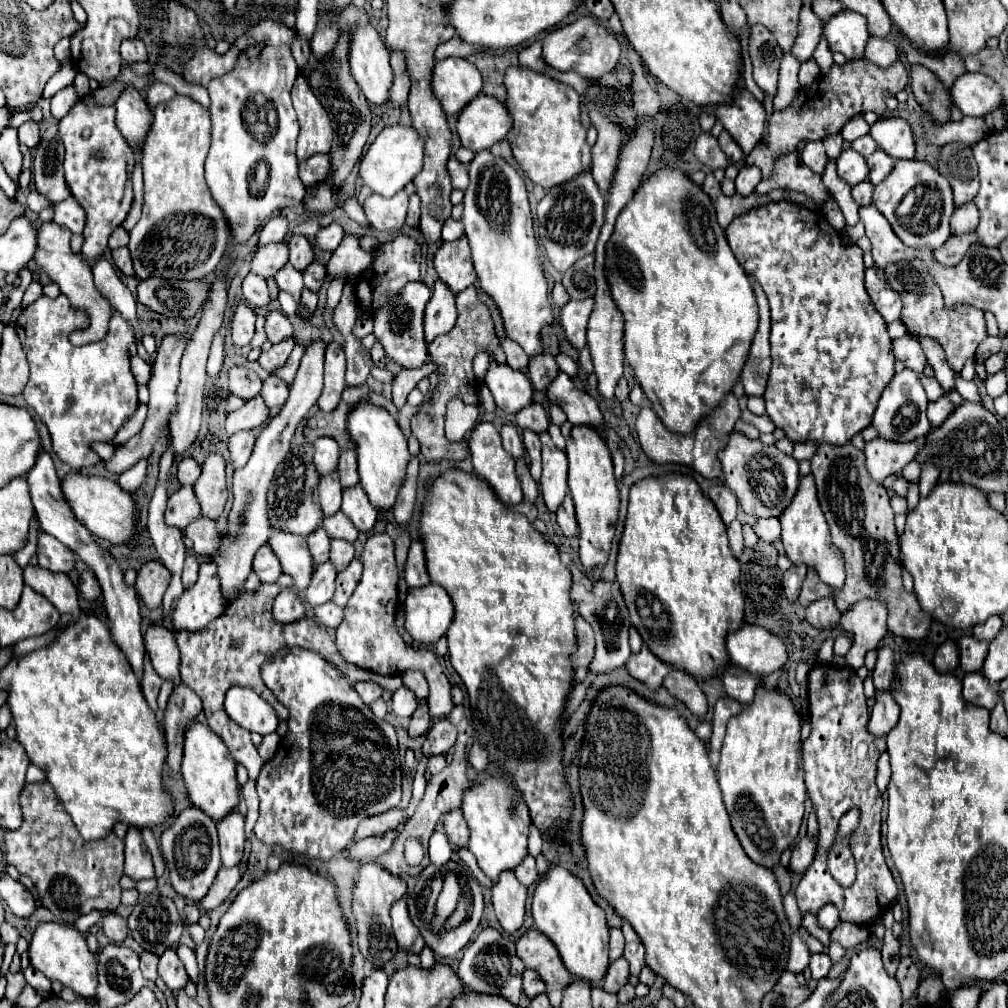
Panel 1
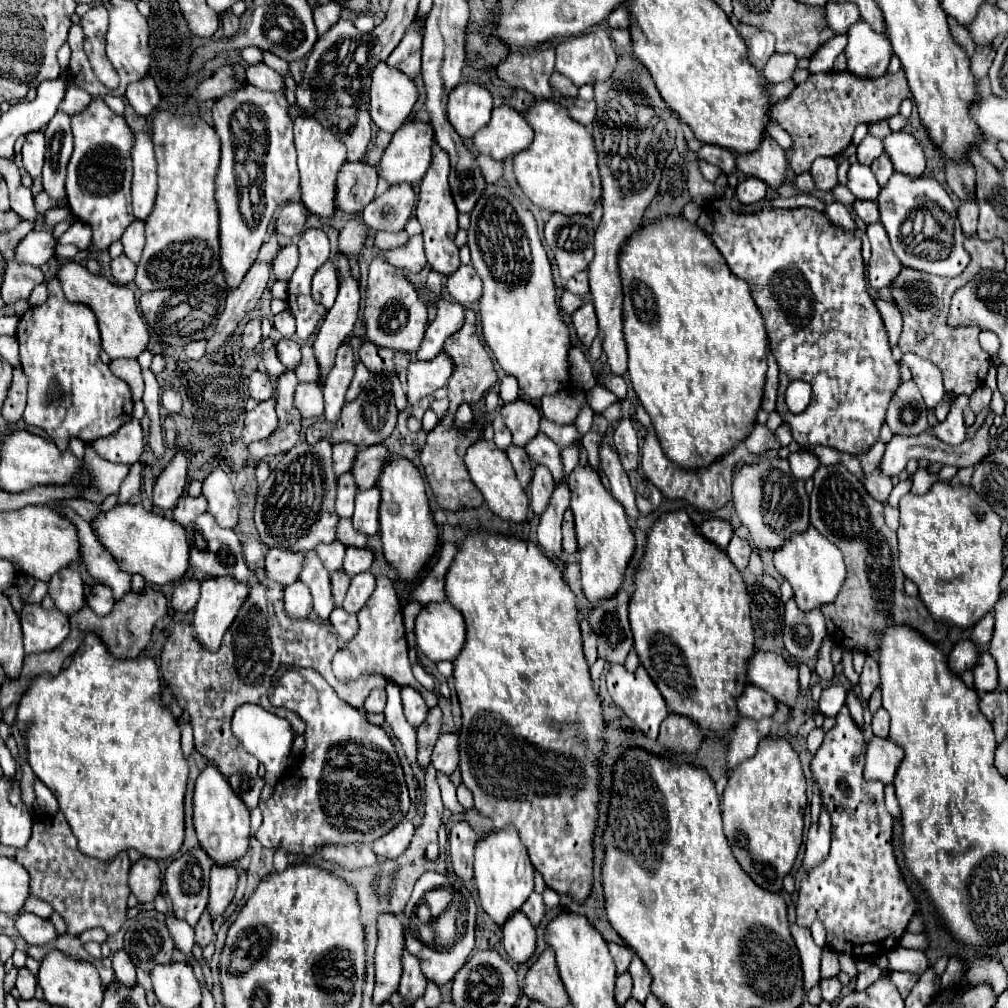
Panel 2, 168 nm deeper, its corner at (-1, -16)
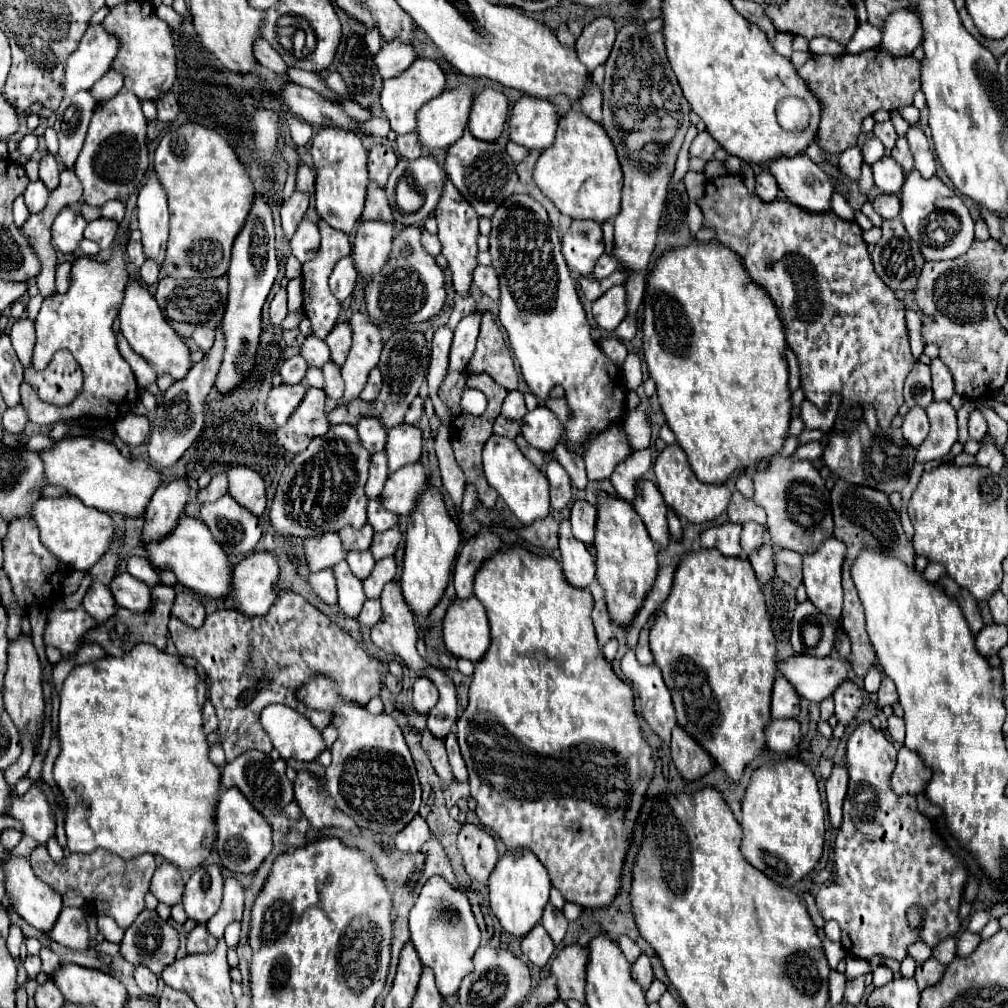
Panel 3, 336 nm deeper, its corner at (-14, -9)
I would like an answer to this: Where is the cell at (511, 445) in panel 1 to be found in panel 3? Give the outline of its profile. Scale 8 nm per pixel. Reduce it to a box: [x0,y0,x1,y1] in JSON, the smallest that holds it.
[503,391,527,419]

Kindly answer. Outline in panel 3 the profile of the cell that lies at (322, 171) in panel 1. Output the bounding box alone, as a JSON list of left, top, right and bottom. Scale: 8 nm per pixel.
[367,145,397,187]

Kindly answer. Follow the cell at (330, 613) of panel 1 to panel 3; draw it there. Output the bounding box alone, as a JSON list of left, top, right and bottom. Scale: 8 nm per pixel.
[357,599,381,627]

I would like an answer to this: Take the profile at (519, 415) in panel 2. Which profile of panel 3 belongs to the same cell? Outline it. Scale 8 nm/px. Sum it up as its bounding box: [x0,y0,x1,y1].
[521,405,561,453]

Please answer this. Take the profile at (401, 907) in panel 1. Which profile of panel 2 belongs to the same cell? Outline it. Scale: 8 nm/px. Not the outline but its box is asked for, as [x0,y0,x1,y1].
[398,952,428,1006]

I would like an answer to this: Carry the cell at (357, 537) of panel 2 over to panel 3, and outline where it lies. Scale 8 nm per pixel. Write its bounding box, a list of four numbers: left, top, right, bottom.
[367,501,399,533]

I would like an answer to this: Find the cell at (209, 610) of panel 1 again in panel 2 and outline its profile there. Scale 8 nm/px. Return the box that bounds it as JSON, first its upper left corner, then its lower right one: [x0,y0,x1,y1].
[192,576,250,650]

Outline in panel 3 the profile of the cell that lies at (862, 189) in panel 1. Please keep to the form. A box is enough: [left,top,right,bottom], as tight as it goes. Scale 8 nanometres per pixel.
[873,195,899,219]

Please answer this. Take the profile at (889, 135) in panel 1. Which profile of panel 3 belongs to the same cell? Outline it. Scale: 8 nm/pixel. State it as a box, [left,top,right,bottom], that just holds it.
[907,127,935,179]

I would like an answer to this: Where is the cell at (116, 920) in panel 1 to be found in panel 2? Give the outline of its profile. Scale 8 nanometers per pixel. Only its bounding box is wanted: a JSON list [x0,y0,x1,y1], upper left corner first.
[112,950,138,988]

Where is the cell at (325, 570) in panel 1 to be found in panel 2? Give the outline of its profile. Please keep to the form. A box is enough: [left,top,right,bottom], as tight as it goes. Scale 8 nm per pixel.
[332,570,350,608]

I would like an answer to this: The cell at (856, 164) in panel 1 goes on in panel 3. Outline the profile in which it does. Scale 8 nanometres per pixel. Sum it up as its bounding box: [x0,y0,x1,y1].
[871,157,905,193]

